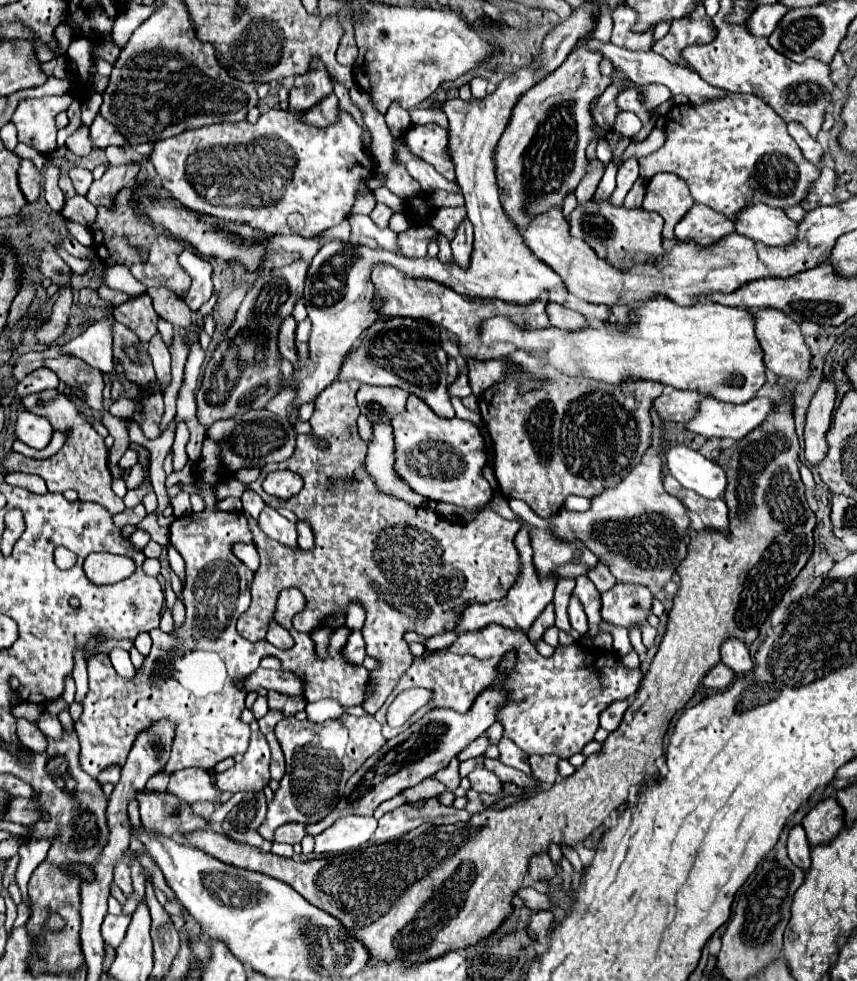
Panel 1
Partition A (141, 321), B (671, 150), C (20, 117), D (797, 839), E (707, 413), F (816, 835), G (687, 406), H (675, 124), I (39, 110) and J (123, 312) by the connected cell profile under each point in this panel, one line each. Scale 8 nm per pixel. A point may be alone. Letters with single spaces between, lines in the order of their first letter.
A J
B H
C I
D
E
F
G

